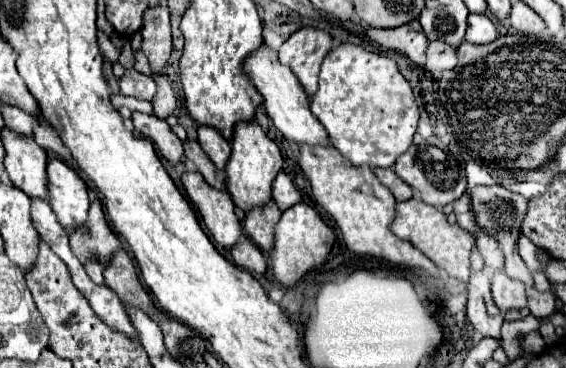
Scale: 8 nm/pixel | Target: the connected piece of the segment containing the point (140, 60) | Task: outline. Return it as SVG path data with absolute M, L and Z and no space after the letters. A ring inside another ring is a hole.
M139 48L139 50L135 50L135 66L133 66L137 72L141 72L141 74L147 74L147 76L151 76L151 68L149 68L149 62L147 62L147 56L143 54L143 50Z

